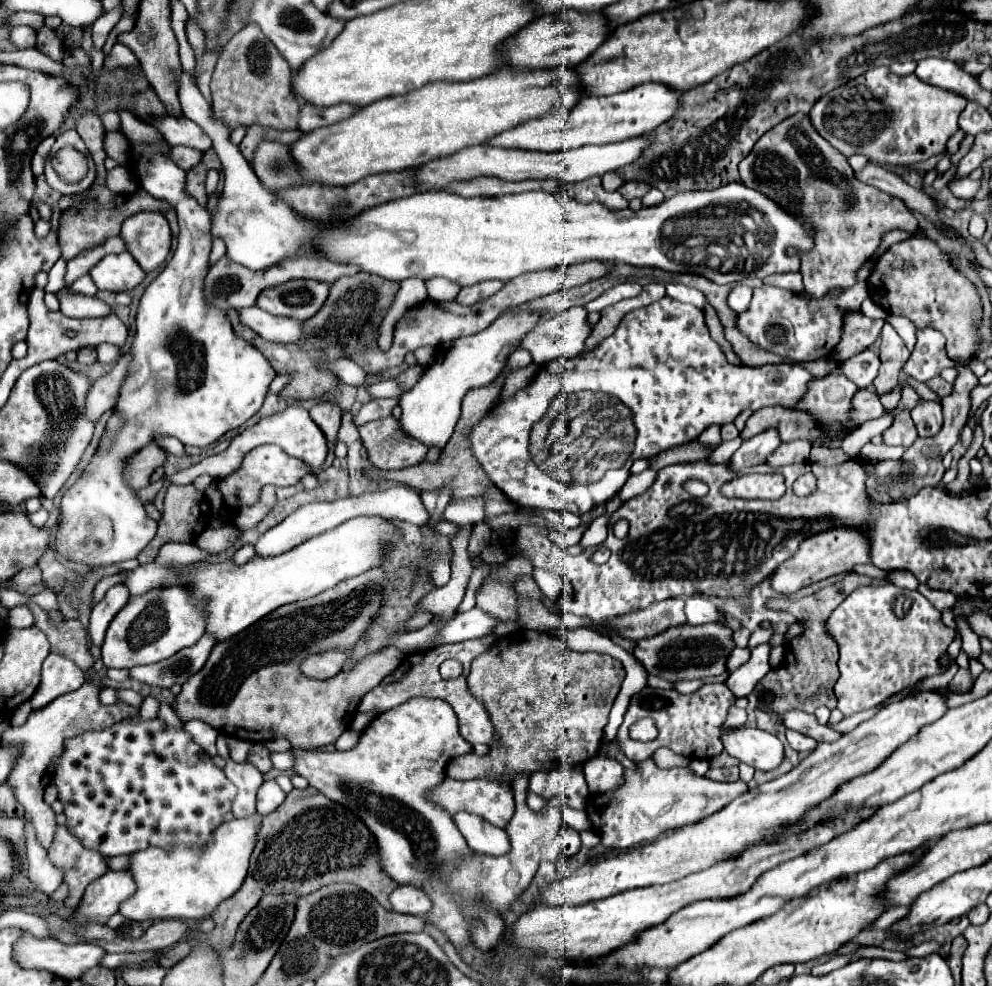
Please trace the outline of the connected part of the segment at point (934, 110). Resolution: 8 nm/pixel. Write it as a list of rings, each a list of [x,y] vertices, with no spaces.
[[[874,67],[866,71],[866,75],[860,75],[818,99],[810,111],[810,119],[816,131],[844,155],[860,153],[878,165],[912,165],[946,151],[948,139],[958,131],[958,115],[964,107],[966,99],[958,93],[922,83],[916,75],[900,77],[888,67]]]

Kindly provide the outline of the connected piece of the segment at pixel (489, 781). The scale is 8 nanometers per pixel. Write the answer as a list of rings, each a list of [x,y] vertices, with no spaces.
[[[492,777],[474,779],[474,781],[444,779],[438,787],[430,789],[426,793],[426,799],[432,801],[434,805],[442,807],[450,815],[454,815],[456,811],[468,811],[468,813],[474,813],[474,815],[484,817],[486,821],[490,821],[496,827],[506,827],[506,823],[514,815],[514,793],[512,793],[512,785],[506,783],[506,781],[500,781],[500,779],[492,779]]]

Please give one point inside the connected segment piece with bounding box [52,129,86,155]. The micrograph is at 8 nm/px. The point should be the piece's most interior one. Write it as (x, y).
(70, 138)

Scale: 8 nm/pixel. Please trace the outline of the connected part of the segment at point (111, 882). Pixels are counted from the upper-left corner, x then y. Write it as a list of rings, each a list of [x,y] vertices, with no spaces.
[[[108,871],[106,875],[92,881],[82,897],[80,915],[74,917],[76,923],[96,921],[106,923],[106,919],[118,913],[120,903],[134,895],[136,883],[130,871]]]

